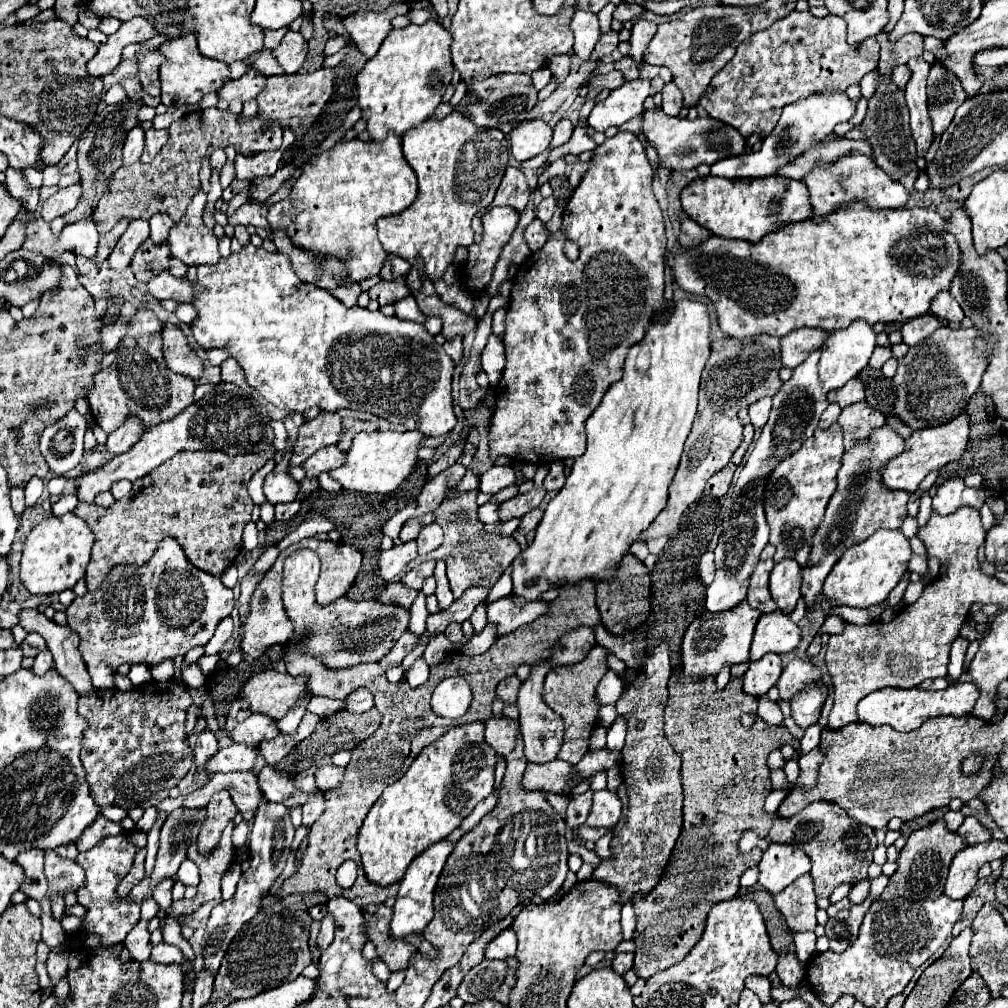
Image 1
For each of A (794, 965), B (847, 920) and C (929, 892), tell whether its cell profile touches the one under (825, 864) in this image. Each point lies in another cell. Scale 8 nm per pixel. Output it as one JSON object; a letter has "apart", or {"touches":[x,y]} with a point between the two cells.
{"A":"apart","B":"apart","C":"apart"}

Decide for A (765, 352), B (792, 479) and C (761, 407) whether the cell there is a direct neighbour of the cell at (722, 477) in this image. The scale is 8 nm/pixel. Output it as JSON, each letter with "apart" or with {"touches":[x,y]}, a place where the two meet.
{"A":{"touches":[743,426]},"B":"apart","C":{"touches":[749,419]}}

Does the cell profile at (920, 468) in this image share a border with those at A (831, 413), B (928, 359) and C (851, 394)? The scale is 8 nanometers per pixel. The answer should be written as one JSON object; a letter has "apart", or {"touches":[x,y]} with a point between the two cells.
{"A":"apart","B":{"touches":[939,425]},"C":"apart"}

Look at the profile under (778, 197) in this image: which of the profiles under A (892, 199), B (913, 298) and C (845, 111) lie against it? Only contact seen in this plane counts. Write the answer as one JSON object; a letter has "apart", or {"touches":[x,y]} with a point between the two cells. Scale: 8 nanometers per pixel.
{"A":{"touches":[809,198]},"B":{"touches":[764,236]},"C":{"touches":[743,177]}}

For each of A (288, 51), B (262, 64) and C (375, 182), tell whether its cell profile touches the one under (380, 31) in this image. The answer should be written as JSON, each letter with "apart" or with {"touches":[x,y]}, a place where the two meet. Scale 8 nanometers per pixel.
{"A":"apart","B":"apart","C":"apart"}

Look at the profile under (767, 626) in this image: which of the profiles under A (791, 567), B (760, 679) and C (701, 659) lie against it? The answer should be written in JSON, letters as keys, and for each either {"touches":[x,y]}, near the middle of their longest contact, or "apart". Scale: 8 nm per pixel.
{"A":{"touches":[783,611]},"B":{"touches":[764,654]},"C":{"touches":[752,636]}}

